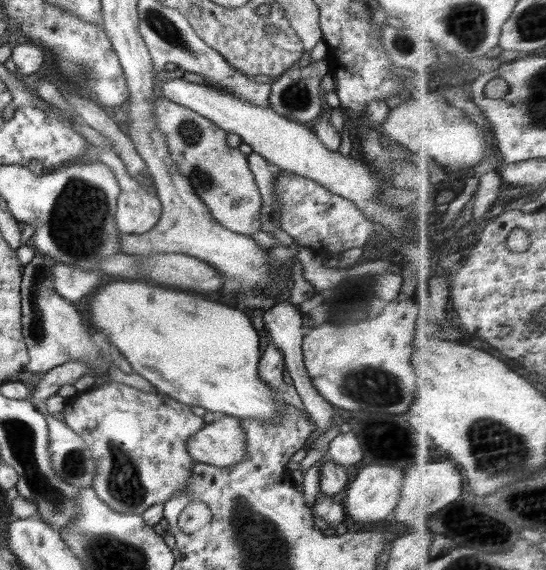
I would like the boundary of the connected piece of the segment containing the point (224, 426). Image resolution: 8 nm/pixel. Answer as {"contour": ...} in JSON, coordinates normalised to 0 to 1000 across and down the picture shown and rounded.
{"contour":[[[434,730],[374,747],[342,772],[357,811],[394,819],[423,819],[451,804],[451,768]]]}

